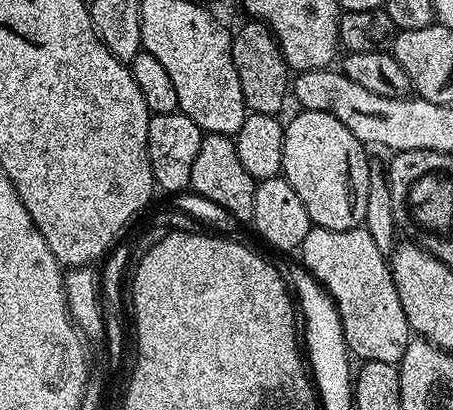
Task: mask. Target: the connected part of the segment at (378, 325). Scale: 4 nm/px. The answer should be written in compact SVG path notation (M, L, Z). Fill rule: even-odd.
M314 225L306 233L298 255L304 258L303 266L327 289L328 296L336 303L349 352L355 358L357 355L357 360L360 361L399 364L402 353L406 353L410 328L406 313L402 313L402 301L398 301L398 289L394 289L389 260L380 252L378 245L374 245L374 237L370 237L364 226L339 231Z

